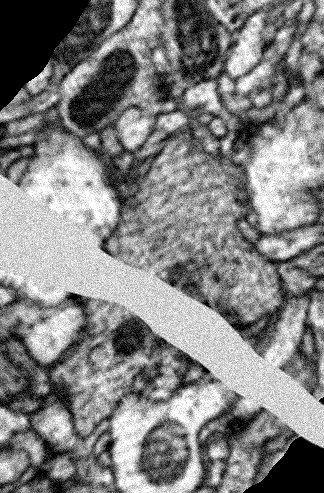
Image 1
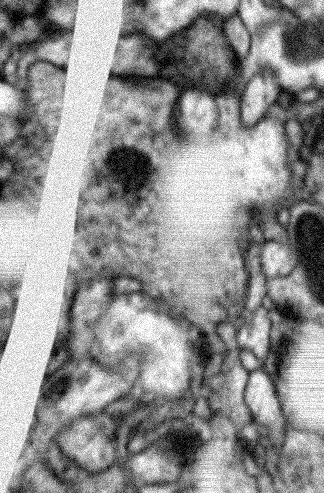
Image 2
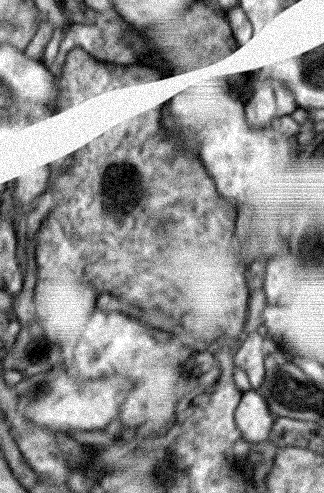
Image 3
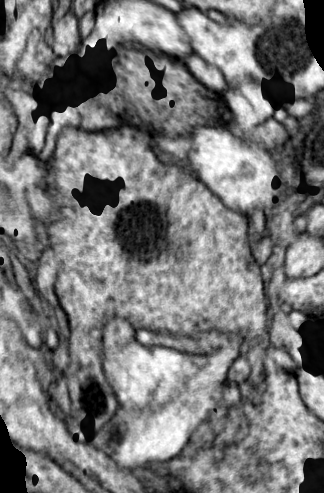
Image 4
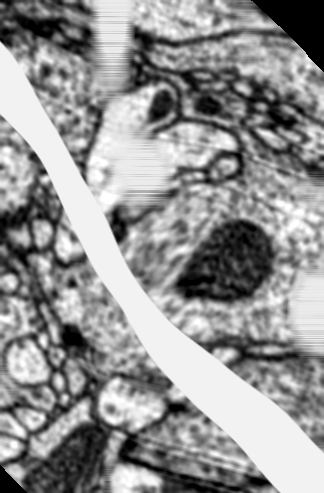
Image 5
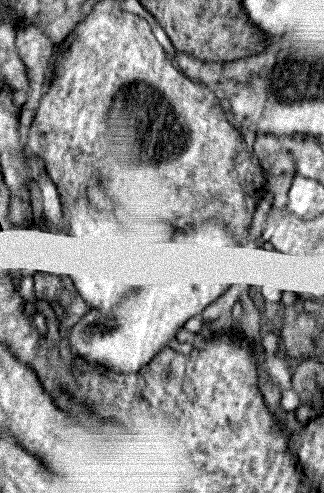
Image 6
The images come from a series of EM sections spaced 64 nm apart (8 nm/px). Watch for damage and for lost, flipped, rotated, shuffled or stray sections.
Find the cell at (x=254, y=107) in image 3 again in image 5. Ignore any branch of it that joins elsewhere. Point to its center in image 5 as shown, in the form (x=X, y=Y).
(x=134, y=485)

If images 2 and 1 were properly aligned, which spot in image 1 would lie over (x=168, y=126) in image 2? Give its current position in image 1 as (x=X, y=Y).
(x=79, y=348)

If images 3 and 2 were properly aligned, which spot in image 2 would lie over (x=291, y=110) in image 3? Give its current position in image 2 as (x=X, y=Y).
(x=277, y=94)

